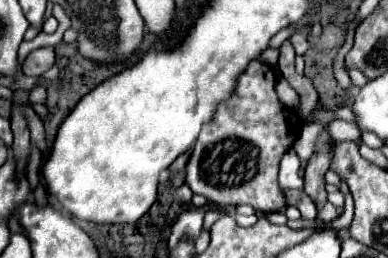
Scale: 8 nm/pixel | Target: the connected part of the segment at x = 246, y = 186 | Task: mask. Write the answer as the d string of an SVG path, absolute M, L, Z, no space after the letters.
M252 60L236 78L232 96L216 106L214 118L202 128L194 152L186 164L186 184L194 194L202 194L216 204L252 204L262 214L280 210L284 206L284 194L278 186L278 164L300 134L300 116L278 100L274 84L274 70L258 60Z

